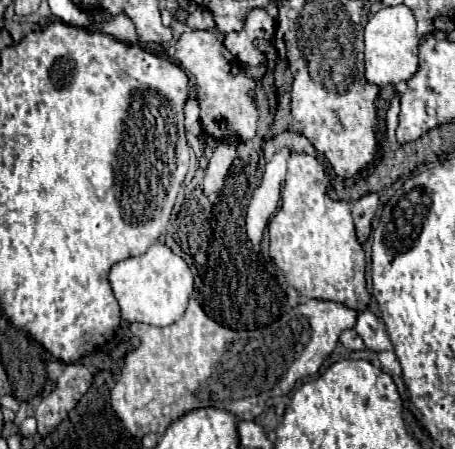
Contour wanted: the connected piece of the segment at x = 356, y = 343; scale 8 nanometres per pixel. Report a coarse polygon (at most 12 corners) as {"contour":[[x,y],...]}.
{"contour":[[343,331],[339,341],[351,351],[366,349],[353,331]]}

